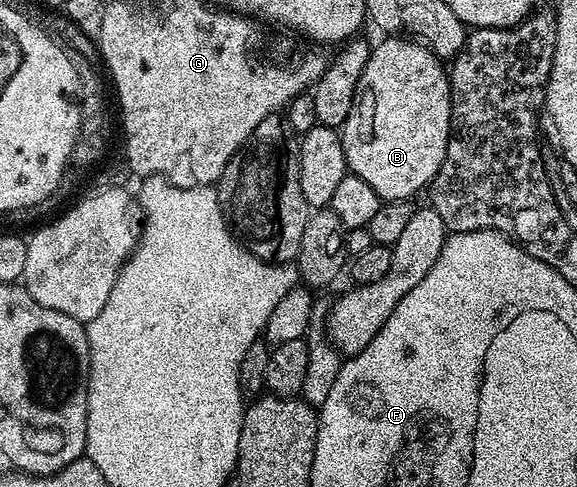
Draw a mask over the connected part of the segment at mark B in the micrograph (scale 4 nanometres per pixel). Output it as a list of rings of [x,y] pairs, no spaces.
[[[405,36],[382,38],[385,39],[374,45],[365,59],[357,95],[353,97],[353,112],[343,127],[345,164],[352,173],[367,180],[381,199],[409,200],[414,197],[412,194],[428,187],[445,159],[451,124],[449,76],[442,59],[428,45]]]

